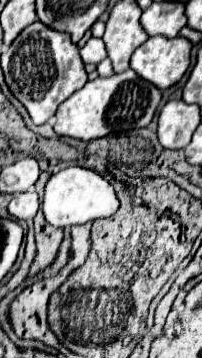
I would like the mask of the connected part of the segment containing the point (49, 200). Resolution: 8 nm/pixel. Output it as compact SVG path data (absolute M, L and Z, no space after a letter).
M72 165L54 173L46 183L46 191L42 199L42 211L44 211L46 221L62 229L78 225L78 223L90 223L102 217L112 217L112 213L118 211L118 205L120 201L110 181L94 173L94 169L86 169L80 165Z

